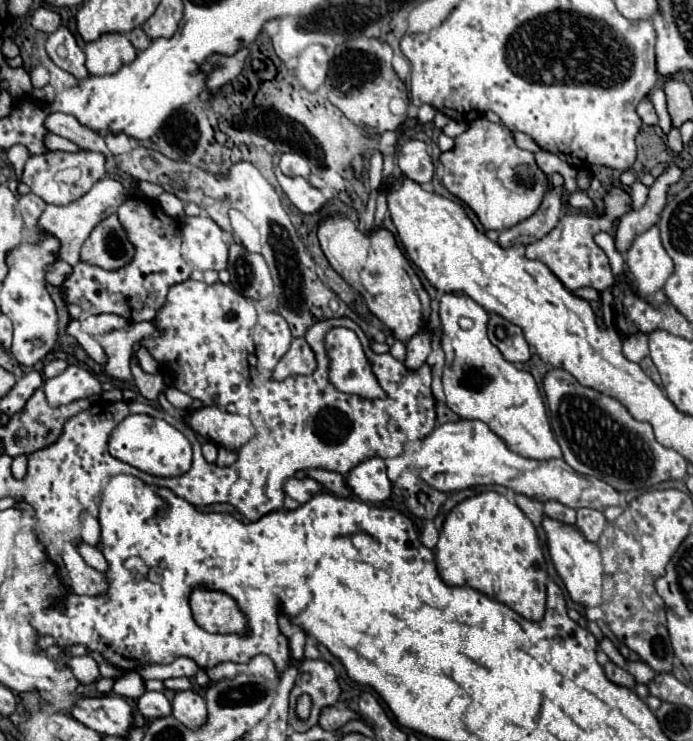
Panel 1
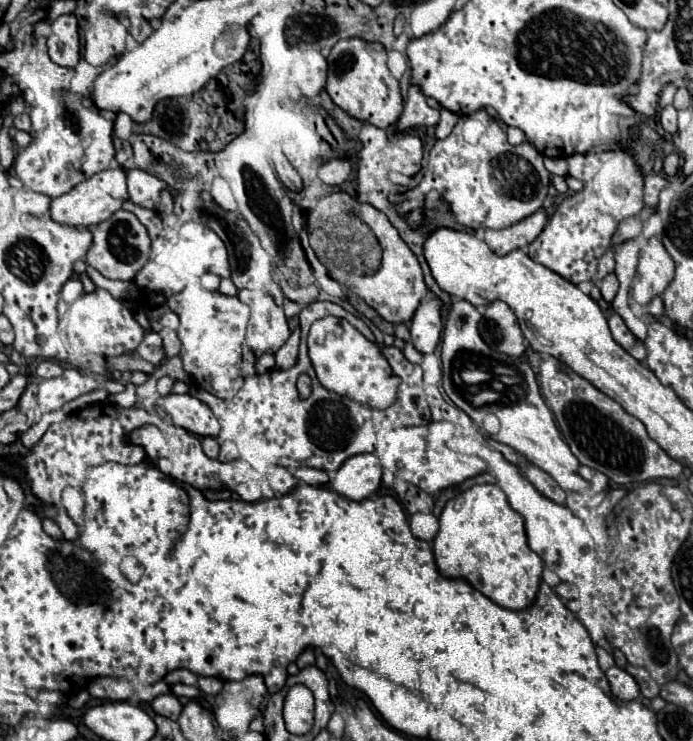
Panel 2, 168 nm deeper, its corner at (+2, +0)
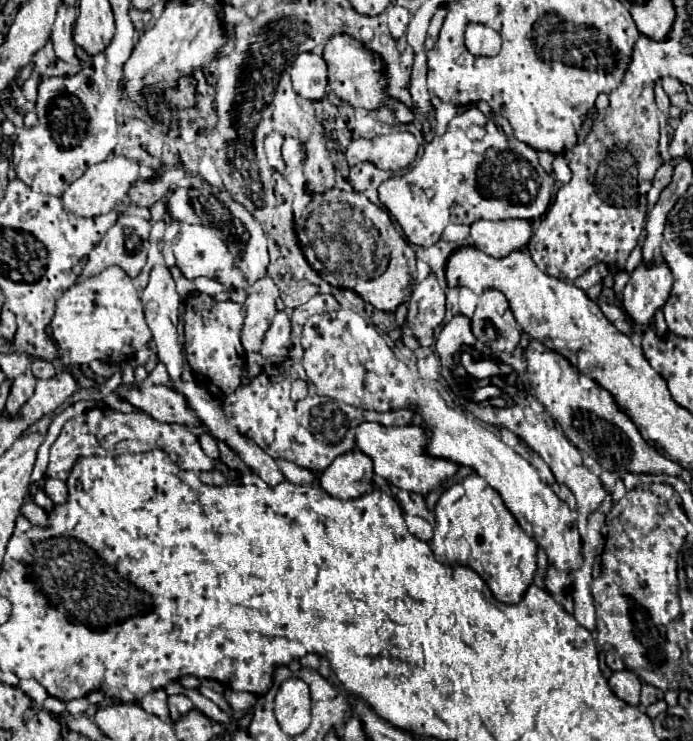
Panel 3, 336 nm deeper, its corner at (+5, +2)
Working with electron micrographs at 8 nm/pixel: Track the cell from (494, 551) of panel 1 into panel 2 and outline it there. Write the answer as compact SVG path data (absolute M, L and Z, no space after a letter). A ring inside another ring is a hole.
M495 484L473 486L447 502L439 516L433 554L445 578L463 578L503 608L525 610L537 596L543 562L527 544L523 516L509 506L503 490Z

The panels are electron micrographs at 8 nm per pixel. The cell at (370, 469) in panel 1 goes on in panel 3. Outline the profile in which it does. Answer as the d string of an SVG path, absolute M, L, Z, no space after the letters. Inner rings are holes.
M350 450L330 462L318 484L328 496L356 498L366 492L372 474L374 472L370 460L362 452Z

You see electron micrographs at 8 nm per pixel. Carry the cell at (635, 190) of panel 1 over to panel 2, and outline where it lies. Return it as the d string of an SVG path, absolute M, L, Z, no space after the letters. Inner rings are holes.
M649 174L645 176L645 206L655 206L659 202L659 192L667 186L669 182L663 178L663 176L657 176L657 174Z

